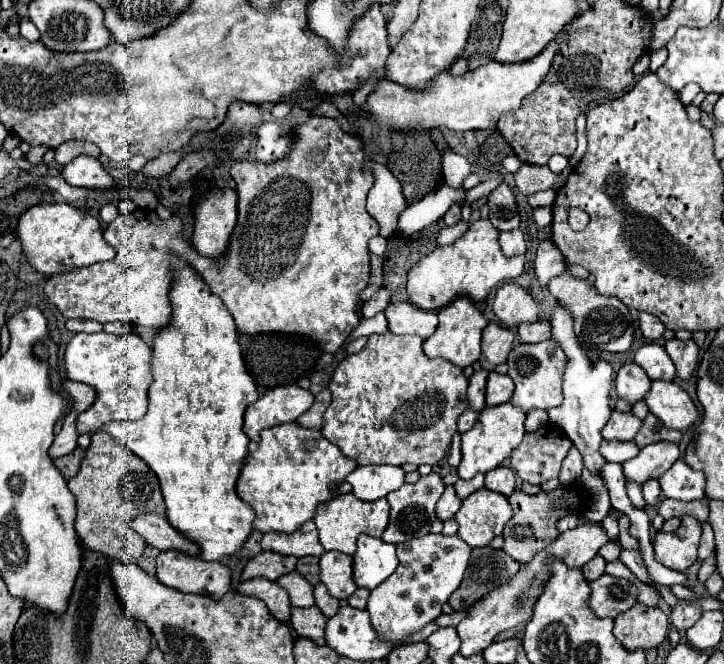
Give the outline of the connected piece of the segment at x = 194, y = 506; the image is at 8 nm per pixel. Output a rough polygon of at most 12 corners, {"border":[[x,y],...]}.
{"border":[[173,260],[147,414],[103,432],[203,560],[239,552],[259,398],[229,310]]}

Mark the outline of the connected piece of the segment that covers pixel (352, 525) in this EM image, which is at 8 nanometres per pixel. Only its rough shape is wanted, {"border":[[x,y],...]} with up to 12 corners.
{"border":[[341,494],[313,520],[325,550],[355,554],[359,534],[383,534],[385,498]]}

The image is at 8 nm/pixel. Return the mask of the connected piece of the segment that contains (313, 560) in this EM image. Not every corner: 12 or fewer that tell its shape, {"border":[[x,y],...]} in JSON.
{"border":[[303,556],[297,570],[319,584],[319,556]]}

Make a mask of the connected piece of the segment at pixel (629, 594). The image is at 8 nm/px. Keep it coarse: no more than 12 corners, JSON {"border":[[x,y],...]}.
{"border":[[603,574],[591,586],[591,610],[617,618],[637,604],[639,590]]}

